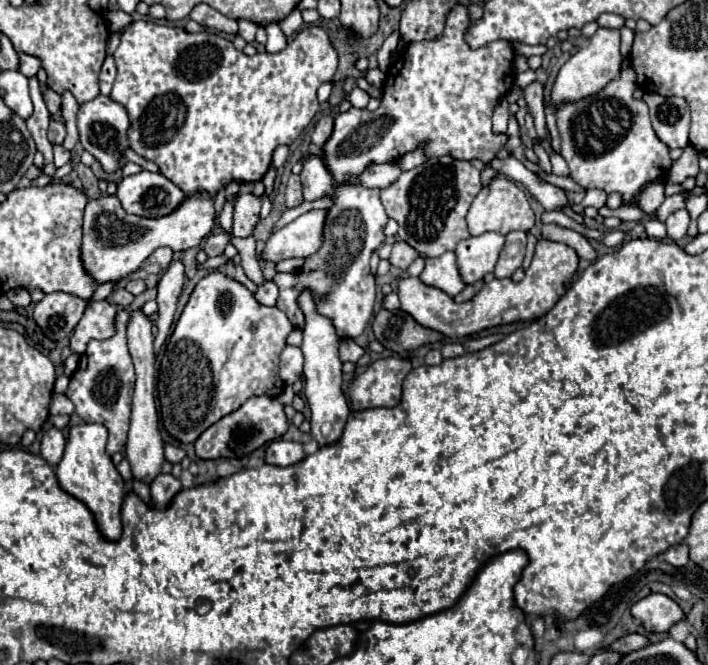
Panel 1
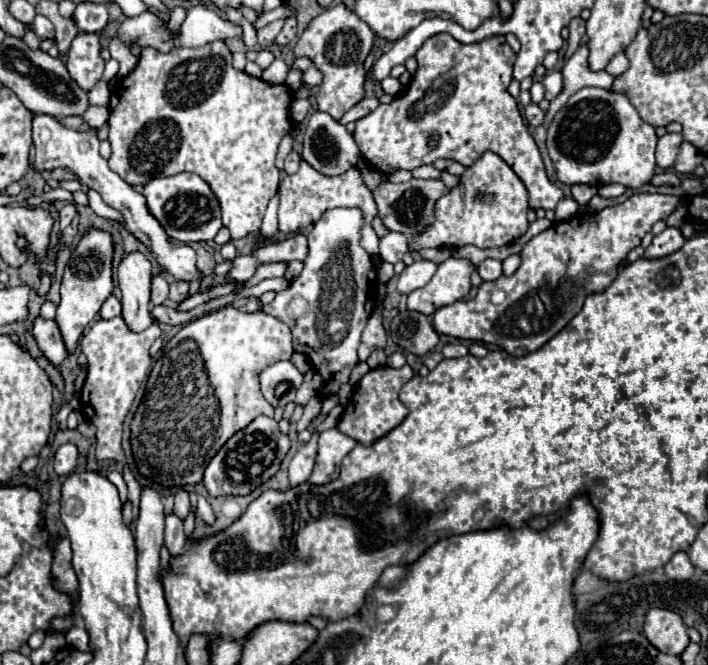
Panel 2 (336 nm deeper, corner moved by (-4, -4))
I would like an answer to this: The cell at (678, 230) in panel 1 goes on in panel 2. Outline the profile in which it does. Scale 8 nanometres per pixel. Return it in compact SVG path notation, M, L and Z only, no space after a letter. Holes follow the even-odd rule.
M667 227L663 233L655 235L651 245L645 249L645 257L647 259L659 259L665 255L671 255L673 251L681 249L685 243L685 237L681 235L681 231L677 227Z

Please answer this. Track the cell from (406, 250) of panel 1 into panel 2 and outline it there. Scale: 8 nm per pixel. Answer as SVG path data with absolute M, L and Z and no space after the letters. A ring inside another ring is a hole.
M389 231L385 237L379 239L379 257L387 263L397 263L409 251L409 239L403 233Z

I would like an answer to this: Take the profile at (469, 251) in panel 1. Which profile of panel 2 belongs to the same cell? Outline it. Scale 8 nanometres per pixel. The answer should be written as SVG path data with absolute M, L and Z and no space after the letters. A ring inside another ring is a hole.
M449 257L439 265L429 285L409 293L407 309L431 315L435 309L463 299L471 289L471 273L475 269L477 267L469 259Z

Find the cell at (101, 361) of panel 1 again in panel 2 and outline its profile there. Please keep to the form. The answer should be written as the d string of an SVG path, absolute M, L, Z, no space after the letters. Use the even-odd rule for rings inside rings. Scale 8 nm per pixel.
M121 317L113 319L99 319L91 325L91 329L81 339L81 351L89 359L87 379L81 389L81 405L89 405L93 409L81 409L81 413L97 427L95 439L95 455L99 461L125 461L125 453L121 447L123 435L123 421L131 409L131 403L137 395L137 389L149 375L151 355L149 349L153 341L161 335L159 325L151 325L143 333L133 333L125 325Z

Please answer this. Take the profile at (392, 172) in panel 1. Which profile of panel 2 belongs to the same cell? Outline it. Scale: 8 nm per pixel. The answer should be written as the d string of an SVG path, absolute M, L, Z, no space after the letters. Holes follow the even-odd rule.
M313 113L309 117L309 123L305 127L303 135L303 161L307 161L313 169L321 171L321 175L343 175L351 167L357 167L361 159L361 151L353 139L353 135L347 131L345 125L341 125L337 119L333 119L329 113Z

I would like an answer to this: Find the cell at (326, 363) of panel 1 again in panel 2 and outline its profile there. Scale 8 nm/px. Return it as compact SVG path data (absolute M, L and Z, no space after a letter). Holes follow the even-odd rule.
M337 427L327 429L319 435L319 453L317 463L313 467L313 473L309 477L309 483L323 485L339 475L339 465L343 457L357 445L357 441L345 433L341 433Z

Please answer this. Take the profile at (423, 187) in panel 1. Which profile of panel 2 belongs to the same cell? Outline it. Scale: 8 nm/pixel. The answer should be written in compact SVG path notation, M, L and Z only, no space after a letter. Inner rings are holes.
M411 179L411 181L399 183L399 185L385 181L375 189L373 195L375 195L379 217L385 223L385 227L389 231L397 231L407 237L413 237L413 235L425 231L425 227L429 227L429 223L433 223L435 203L437 203L437 199L441 199L441 195L445 195L445 191L451 191L451 189L441 179L431 179L431 181Z

